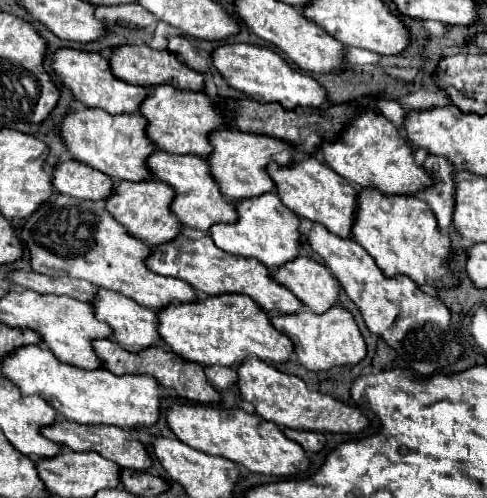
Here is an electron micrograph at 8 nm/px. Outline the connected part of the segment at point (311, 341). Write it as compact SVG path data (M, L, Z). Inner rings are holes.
M341 306L329 308L325 314L313 314L309 310L301 310L289 316L275 316L271 318L271 324L295 344L297 360L313 372L325 372L339 366L355 366L367 354L365 340L353 320L353 314Z

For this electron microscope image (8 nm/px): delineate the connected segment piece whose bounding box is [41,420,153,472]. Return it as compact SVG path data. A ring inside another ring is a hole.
M59 420L53 426L47 426L41 430L43 436L47 436L49 440L71 448L73 452L97 452L103 458L119 464L121 468L129 468L129 470L149 470L151 468L151 456L145 448L145 444L141 444L129 430L123 428L105 428L105 426L83 426L83 424L75 424L75 422L67 422L67 420Z

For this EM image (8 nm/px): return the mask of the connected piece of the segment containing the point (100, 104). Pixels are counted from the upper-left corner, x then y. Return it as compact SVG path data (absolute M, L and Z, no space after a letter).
M61 48L55 54L51 66L55 70L55 76L61 80L61 84L71 88L71 92L75 94L77 100L85 102L91 108L107 110L109 114L137 114L141 108L141 102L149 96L147 88L127 84L127 82L119 80L117 76L113 76L109 58L95 54L95 52L79 52L79 50Z

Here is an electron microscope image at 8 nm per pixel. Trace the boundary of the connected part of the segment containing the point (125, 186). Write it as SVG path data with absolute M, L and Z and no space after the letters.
M161 180L151 182L115 182L115 192L105 200L107 210L113 214L115 220L119 220L127 232L149 246L161 246L165 242L175 240L183 224L181 220L171 212L171 202L175 198L175 192L171 192L169 184L163 184Z

